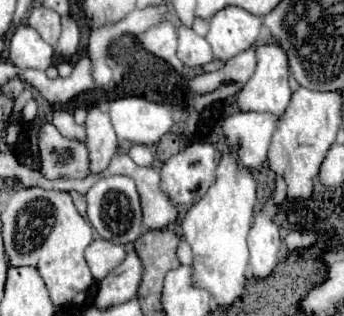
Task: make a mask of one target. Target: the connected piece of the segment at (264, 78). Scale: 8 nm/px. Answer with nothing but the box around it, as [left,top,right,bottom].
[237,43,291,117]

